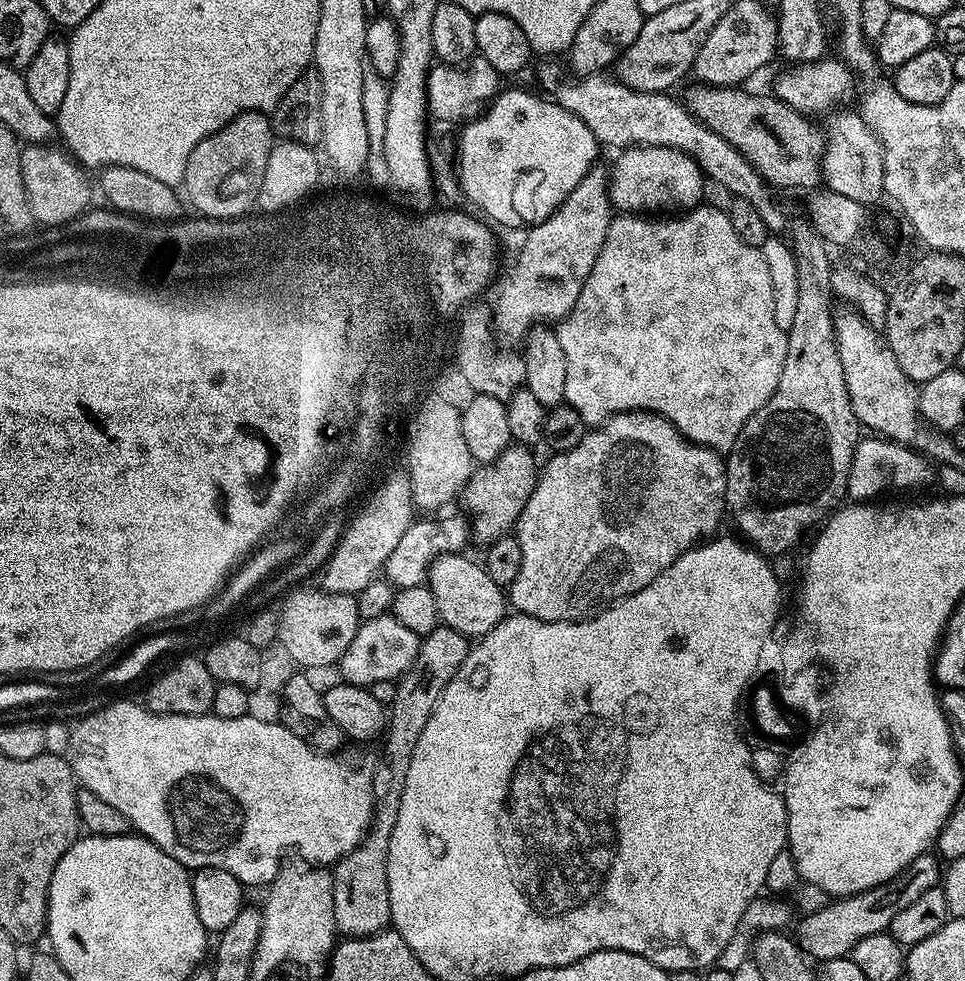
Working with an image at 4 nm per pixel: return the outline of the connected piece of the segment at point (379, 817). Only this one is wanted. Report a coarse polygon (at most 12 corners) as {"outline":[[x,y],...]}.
{"outline":[[437,626],[397,683],[372,825],[331,869],[341,937],[392,923],[388,855],[418,737],[468,656]]}

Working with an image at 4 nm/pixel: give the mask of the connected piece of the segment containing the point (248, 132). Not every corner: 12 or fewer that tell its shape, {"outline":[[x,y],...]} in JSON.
{"outline":[[262,112],[190,152],[182,188],[205,219],[255,209],[274,143]]}

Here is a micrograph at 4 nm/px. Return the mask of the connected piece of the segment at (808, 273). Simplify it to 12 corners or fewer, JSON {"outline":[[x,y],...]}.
{"outline":[[795,245],[782,378],[726,456],[735,531],[769,558],[845,499],[862,425],[834,263]]}

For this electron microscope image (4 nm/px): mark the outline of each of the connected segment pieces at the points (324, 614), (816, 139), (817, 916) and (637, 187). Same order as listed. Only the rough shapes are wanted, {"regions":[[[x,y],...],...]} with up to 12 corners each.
{"regions":[[[312,588],[279,609],[279,647],[304,670],[339,665],[357,597]],[[696,87],[692,115],[773,188],[821,183],[819,123],[772,94]],[[935,855],[833,899],[797,926],[813,961],[847,957],[937,887]],[[670,147],[625,149],[609,177],[626,214],[687,210],[706,177]]]}

